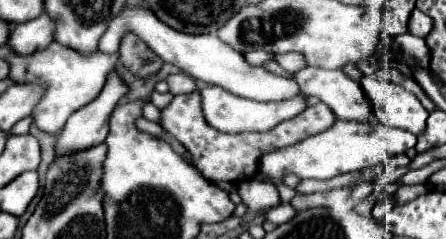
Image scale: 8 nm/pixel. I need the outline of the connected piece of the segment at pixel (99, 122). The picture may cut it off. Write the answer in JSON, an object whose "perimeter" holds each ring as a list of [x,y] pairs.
{"perimeter":[[[116,72],[108,74],[108,80],[96,100],[74,112],[64,130],[58,136],[56,154],[78,152],[96,144],[102,144],[108,136],[108,120],[122,96],[128,94],[128,86]]]}

